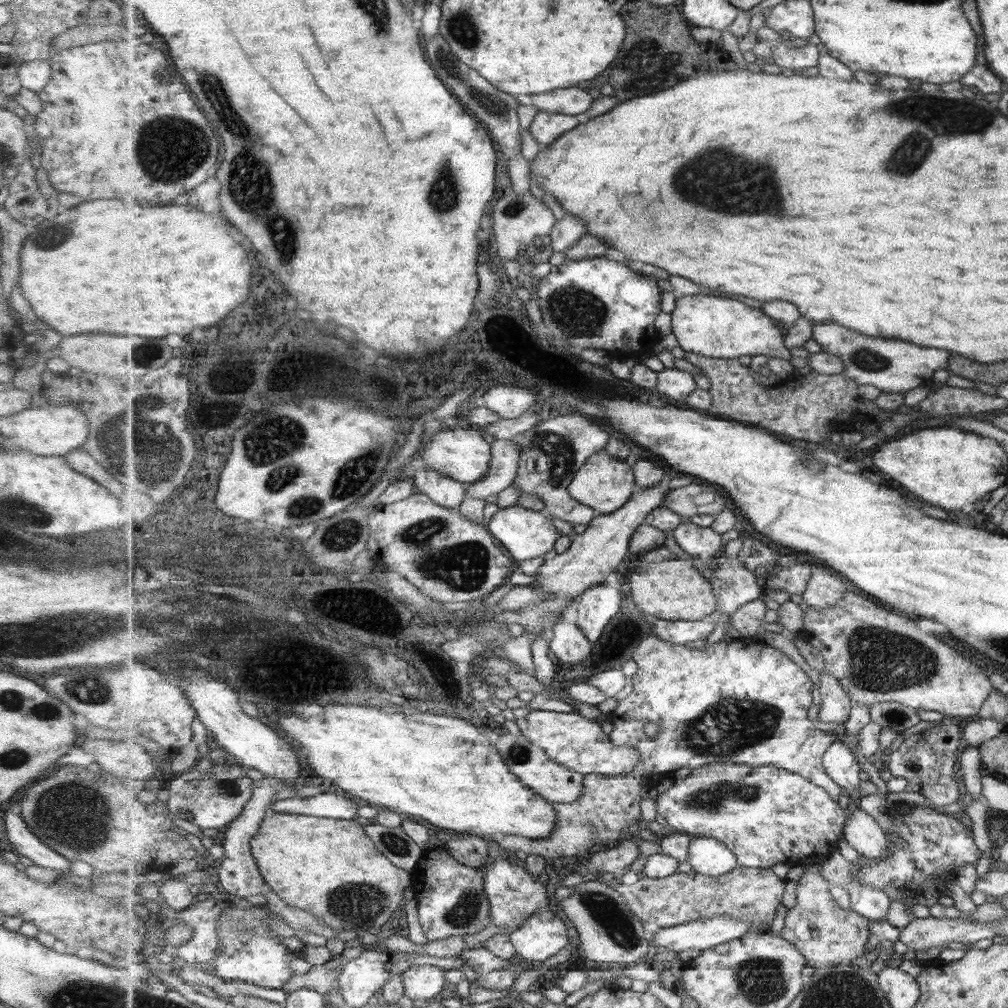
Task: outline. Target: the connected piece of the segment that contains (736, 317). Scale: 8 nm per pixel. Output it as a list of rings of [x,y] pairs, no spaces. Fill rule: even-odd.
[[[683,295],[675,298],[675,308],[671,313],[673,334],[685,352],[702,354],[709,358],[736,359],[739,356],[757,356],[763,354],[770,358],[791,360],[791,350],[785,348],[785,333],[778,321],[771,318],[761,308],[747,306],[745,302],[704,295]]]

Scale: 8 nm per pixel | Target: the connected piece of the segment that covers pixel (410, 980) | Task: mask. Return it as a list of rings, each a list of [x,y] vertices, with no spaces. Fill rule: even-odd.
[[[413,966],[400,973],[404,982],[405,994],[413,1000],[425,1001],[435,998],[443,990],[443,971],[437,966]]]

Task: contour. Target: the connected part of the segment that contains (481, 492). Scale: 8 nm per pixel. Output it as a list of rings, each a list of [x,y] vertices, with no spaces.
[[[494,440],[491,443],[491,470],[485,478],[468,486],[466,496],[487,500],[489,496],[507,490],[519,473],[521,451],[518,440]]]

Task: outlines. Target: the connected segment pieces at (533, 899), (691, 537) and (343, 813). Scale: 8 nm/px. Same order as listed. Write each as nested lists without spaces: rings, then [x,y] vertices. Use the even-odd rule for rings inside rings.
[[[498,859],[485,867],[485,894],[491,904],[493,923],[501,928],[516,931],[538,913],[549,912],[547,882],[544,877],[535,877],[527,867],[519,866],[511,860]]]
[[[685,520],[672,535],[679,548],[688,556],[700,558],[712,566],[723,553],[723,538],[711,527]]]
[[[317,794],[312,797],[291,797],[279,799],[271,806],[271,813],[305,814],[307,816],[321,816],[321,818],[335,818],[337,820],[359,820],[357,804],[349,798],[341,798],[337,794]]]

